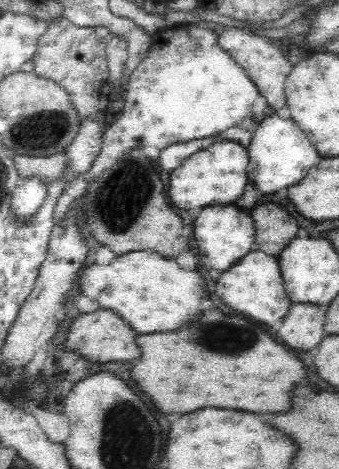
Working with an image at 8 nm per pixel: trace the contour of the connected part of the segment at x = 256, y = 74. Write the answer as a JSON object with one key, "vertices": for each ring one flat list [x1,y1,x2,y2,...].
{"vertices":[[236,27,215,28,219,32,219,45,233,57,239,66,249,75,253,84,258,88,260,95,267,100,267,110,281,110,287,106,285,82,293,68,293,64,285,58,270,39,255,36,247,29]]}

